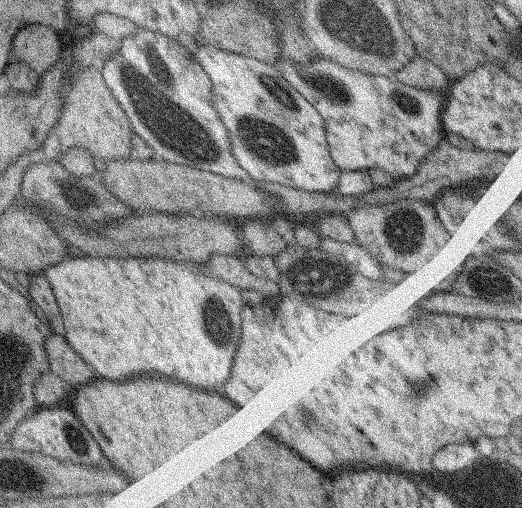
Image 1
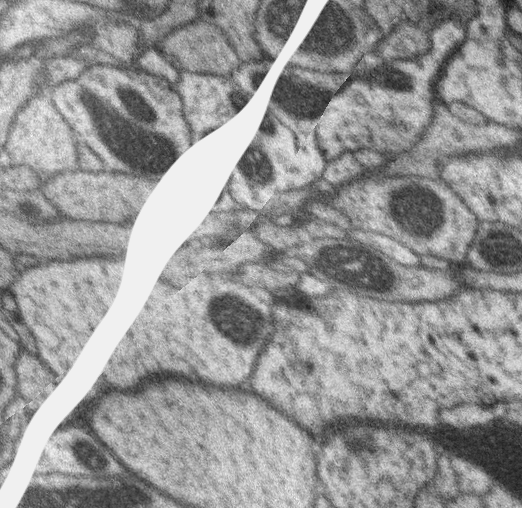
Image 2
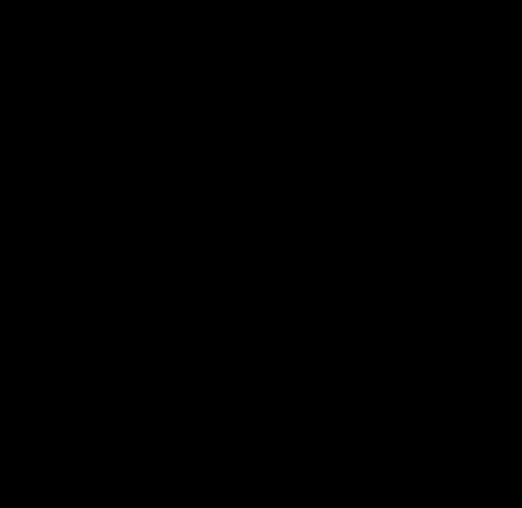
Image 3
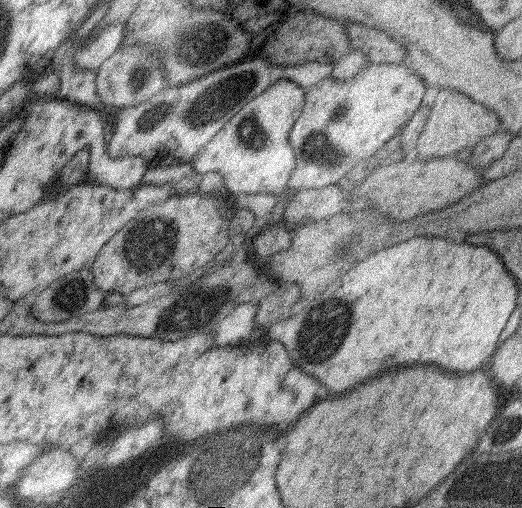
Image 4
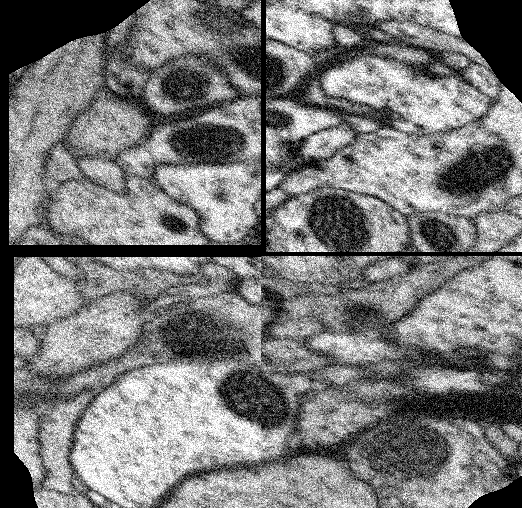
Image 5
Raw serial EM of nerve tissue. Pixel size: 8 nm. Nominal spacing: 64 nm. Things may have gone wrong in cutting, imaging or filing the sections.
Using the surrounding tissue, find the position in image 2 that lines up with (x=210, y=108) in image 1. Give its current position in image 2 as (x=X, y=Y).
(x=172, y=124)

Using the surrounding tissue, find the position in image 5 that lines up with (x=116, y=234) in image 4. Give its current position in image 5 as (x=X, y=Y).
(x=365, y=196)

